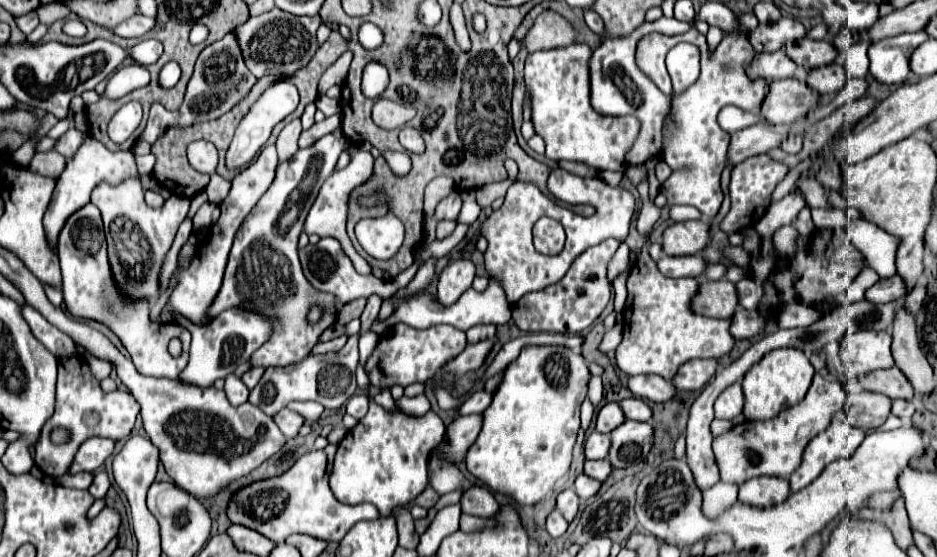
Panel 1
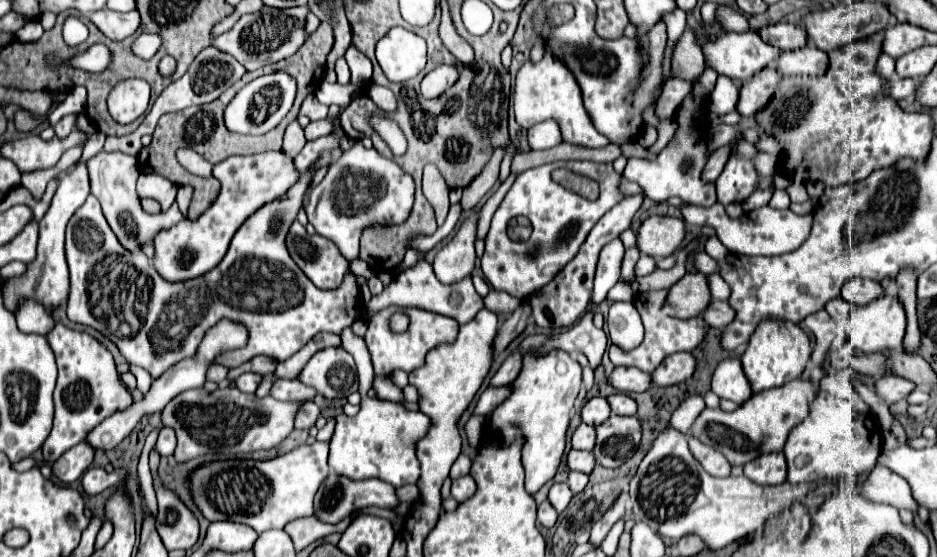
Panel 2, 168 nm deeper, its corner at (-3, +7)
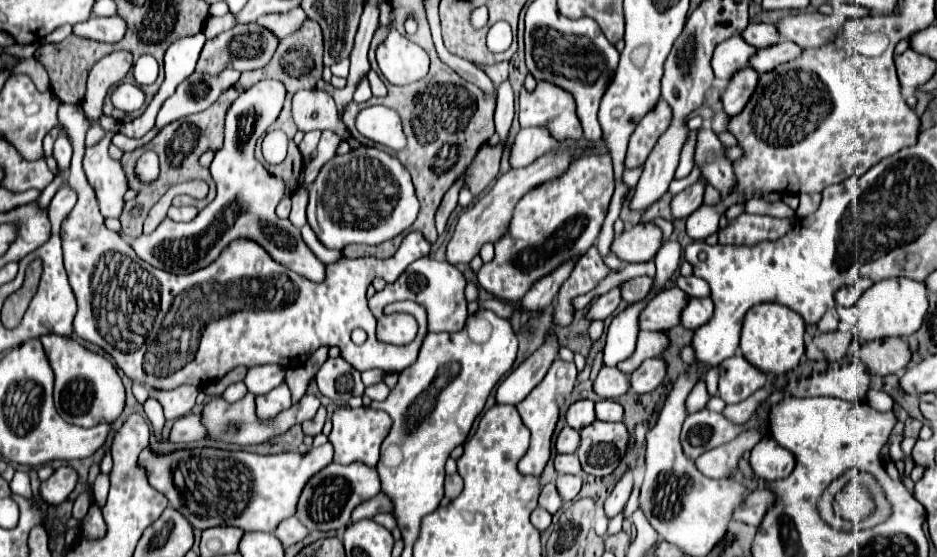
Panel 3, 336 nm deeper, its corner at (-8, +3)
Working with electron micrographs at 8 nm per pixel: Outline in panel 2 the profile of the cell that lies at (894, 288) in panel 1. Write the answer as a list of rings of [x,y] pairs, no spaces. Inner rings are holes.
[[[856,278],[856,280],[848,280],[848,284],[844,284],[840,294],[846,302],[862,306],[862,304],[868,304],[870,300],[882,296],[882,292],[884,292],[884,288],[878,282],[868,280],[868,278]]]

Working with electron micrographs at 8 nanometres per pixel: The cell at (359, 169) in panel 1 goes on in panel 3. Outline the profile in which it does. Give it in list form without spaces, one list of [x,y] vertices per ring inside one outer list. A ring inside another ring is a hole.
[[[361,146],[345,156],[335,156],[309,186],[307,220],[327,248],[343,250],[349,244],[381,244],[407,230],[417,214],[419,200],[409,172],[395,156],[373,146]]]

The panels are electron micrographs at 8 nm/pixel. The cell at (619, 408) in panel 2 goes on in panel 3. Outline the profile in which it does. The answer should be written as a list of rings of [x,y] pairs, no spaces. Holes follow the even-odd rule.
[[[601,400],[601,402],[597,402],[597,420],[621,422],[623,414],[625,414],[625,410],[617,400]]]

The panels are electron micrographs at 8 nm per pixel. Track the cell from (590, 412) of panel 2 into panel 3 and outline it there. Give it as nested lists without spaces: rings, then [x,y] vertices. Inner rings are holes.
[[[579,400],[579,402],[571,404],[571,408],[567,410],[567,424],[575,430],[581,430],[581,428],[593,424],[595,420],[597,420],[595,402],[591,402],[591,400]]]

